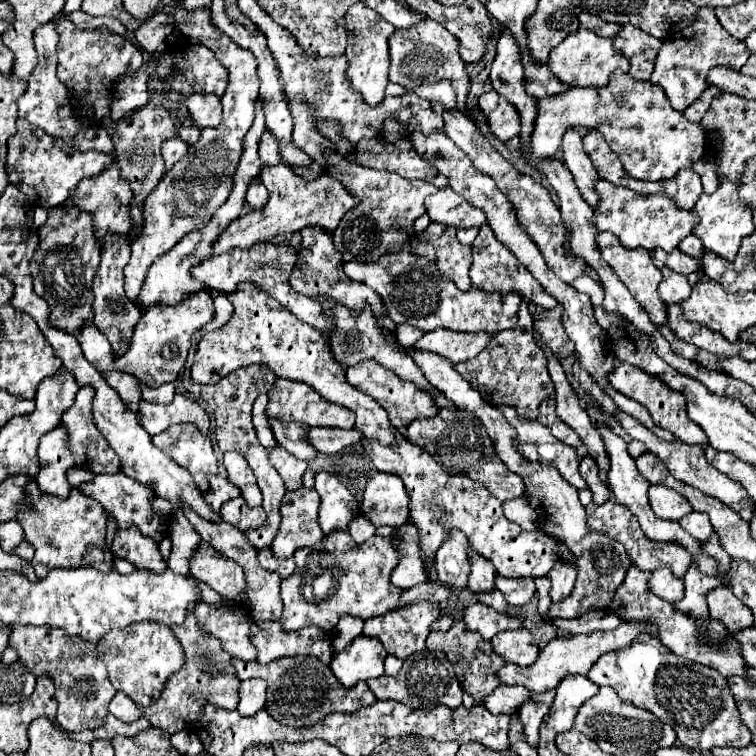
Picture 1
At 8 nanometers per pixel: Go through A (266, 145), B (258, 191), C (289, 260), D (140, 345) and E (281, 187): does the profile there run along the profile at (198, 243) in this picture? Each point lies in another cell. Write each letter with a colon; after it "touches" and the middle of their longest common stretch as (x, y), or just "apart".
A: touches (258, 148)
B: touches (246, 191)
C: touches (196, 265)
D: touches (171, 303)
E: touches (223, 231)

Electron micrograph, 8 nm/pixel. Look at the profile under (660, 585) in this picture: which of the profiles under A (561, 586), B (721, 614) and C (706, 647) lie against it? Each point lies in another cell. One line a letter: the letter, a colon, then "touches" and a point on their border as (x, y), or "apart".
A: apart
B: apart
C: touches (654, 593)

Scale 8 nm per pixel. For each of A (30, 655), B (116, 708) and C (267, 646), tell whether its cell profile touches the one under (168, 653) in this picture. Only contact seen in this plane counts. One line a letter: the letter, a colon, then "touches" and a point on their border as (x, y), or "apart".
A: touches (106, 668)
B: touches (131, 699)
C: apart

